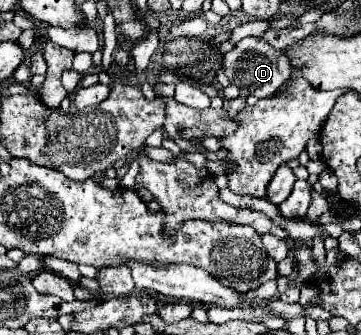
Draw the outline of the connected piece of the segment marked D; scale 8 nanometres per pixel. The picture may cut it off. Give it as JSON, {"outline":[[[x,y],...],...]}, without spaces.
{"outline":[[[253,36],[241,40],[231,52],[227,52],[223,64],[227,78],[241,90],[241,96],[273,98],[285,88],[287,80],[291,78],[291,64],[287,64],[287,56],[283,56],[281,50],[271,48],[267,42]]]}

